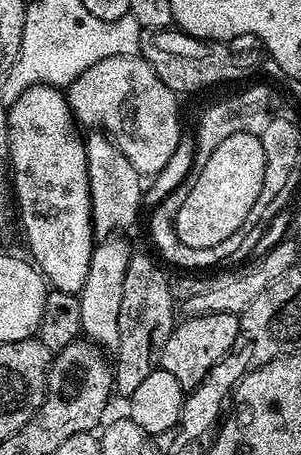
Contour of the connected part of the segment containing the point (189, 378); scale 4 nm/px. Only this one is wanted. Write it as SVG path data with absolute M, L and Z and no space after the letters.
M210 313L184 317L173 326L164 347L160 350L158 367L170 373L185 389L194 389L218 360L237 346L240 337L240 315Z

